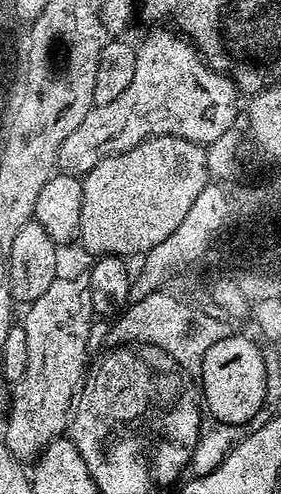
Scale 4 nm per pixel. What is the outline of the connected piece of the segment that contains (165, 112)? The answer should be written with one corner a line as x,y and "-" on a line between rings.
176,31
173,32
153,32
142,44
138,43
135,74
127,90
123,90
119,98
107,102
107,106
94,106
87,114
87,118
83,118
83,122
79,122
79,126
71,130
71,134
67,134
67,142
63,142
59,153
60,167
66,173
90,172
108,156
122,156
127,150
139,146
145,140
150,140
152,136
174,136
208,146
225,130
236,125
237,99
239,99
237,87
226,76
213,71
188,39
182,38

